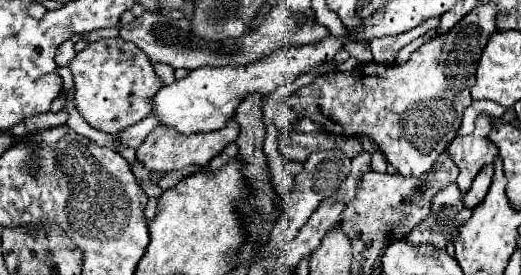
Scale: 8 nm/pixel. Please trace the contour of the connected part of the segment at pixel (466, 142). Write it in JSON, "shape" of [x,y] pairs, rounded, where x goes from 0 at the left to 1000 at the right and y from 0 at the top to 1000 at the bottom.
{"shape":[[[917,418],[914,425],[914,469],[894,498],[875,498],[860,527],[860,556],[868,564],[871,593],[883,607],[883,636],[875,651],[875,673],[887,702],[902,687],[906,651],[914,629],[944,593],[956,564],[952,527],[940,513],[937,484],[944,476],[944,425],[940,418]]]}

